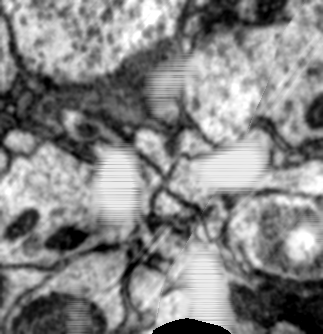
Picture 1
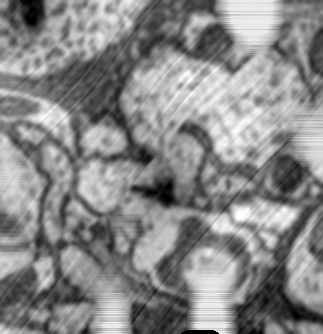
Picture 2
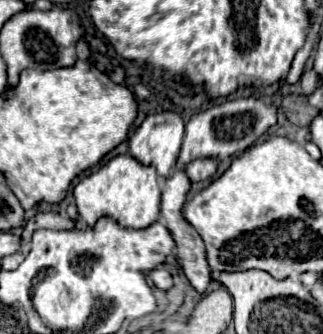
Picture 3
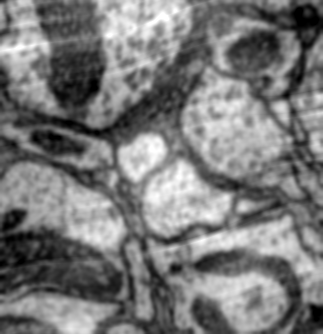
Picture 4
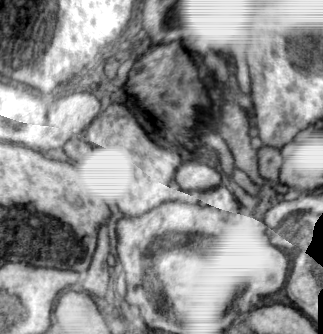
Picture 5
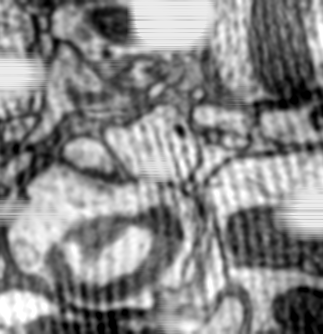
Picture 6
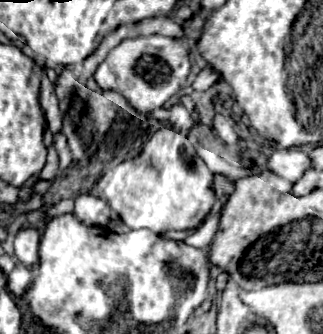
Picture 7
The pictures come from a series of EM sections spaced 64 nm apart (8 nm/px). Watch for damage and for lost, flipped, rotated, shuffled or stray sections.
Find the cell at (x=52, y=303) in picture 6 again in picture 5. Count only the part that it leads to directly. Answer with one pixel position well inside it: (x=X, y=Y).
(x=282, y=323)

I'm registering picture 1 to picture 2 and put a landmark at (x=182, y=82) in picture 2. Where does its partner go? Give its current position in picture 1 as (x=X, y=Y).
(x=247, y=64)

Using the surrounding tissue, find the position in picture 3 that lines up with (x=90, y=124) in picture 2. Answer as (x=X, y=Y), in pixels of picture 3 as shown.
(x=163, y=136)

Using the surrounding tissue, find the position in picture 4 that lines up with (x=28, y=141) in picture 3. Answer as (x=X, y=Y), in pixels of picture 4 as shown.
(x=263, y=142)

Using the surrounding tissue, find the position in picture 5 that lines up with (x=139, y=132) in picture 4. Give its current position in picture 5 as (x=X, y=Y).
(x=77, y=92)

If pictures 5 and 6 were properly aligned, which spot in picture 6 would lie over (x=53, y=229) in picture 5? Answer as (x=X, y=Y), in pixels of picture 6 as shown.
(x=268, y=220)

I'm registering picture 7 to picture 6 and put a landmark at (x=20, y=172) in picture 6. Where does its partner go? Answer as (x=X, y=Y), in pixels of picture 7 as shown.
(x=38, y=236)

